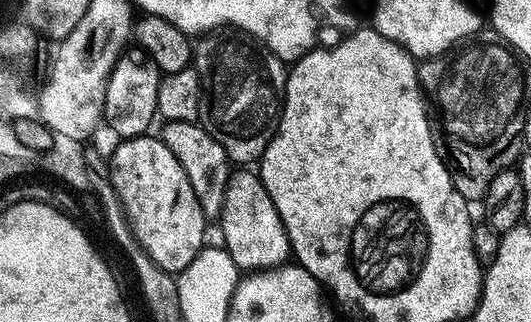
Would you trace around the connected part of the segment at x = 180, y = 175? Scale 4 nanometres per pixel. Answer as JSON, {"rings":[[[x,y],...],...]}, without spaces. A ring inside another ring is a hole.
{"rings":[[[152,134],[137,135],[134,139],[121,139],[108,160],[114,193],[128,220],[129,230],[147,257],[158,267],[170,273],[179,273],[195,261],[201,248],[206,246],[207,220],[183,165],[175,161],[175,153]]]}

